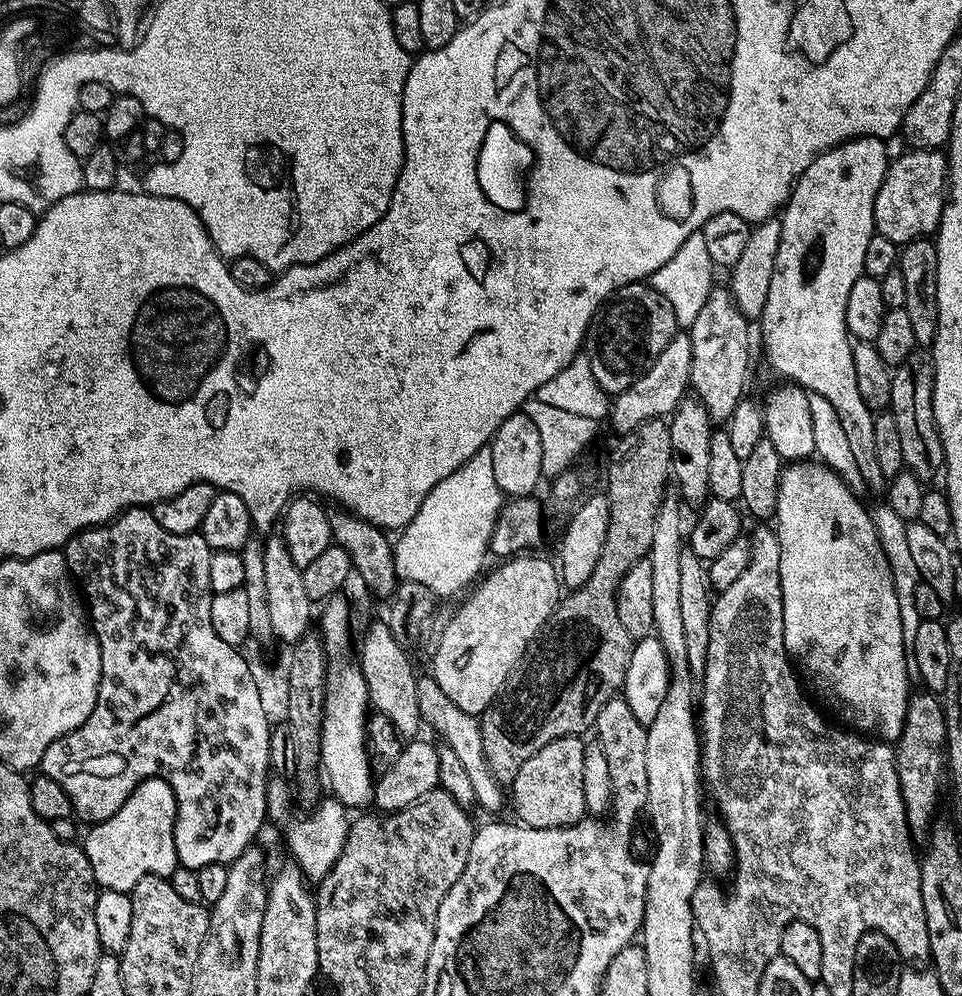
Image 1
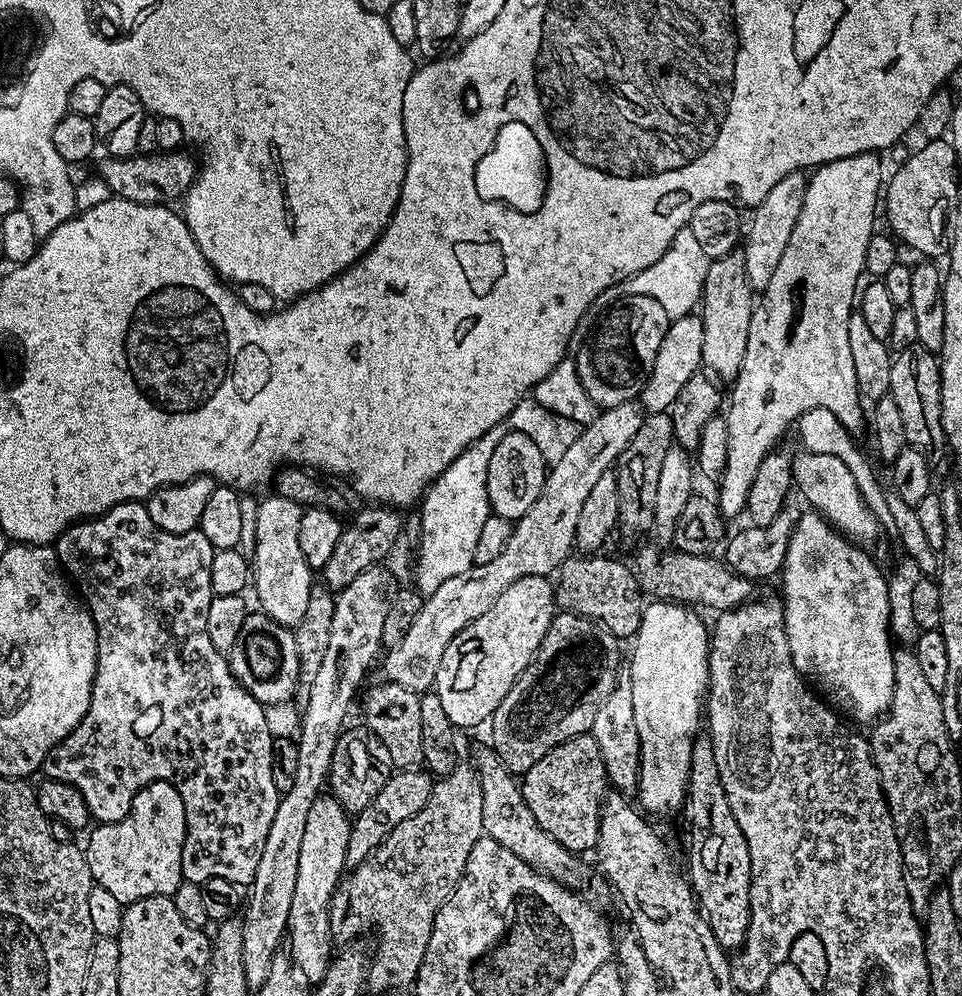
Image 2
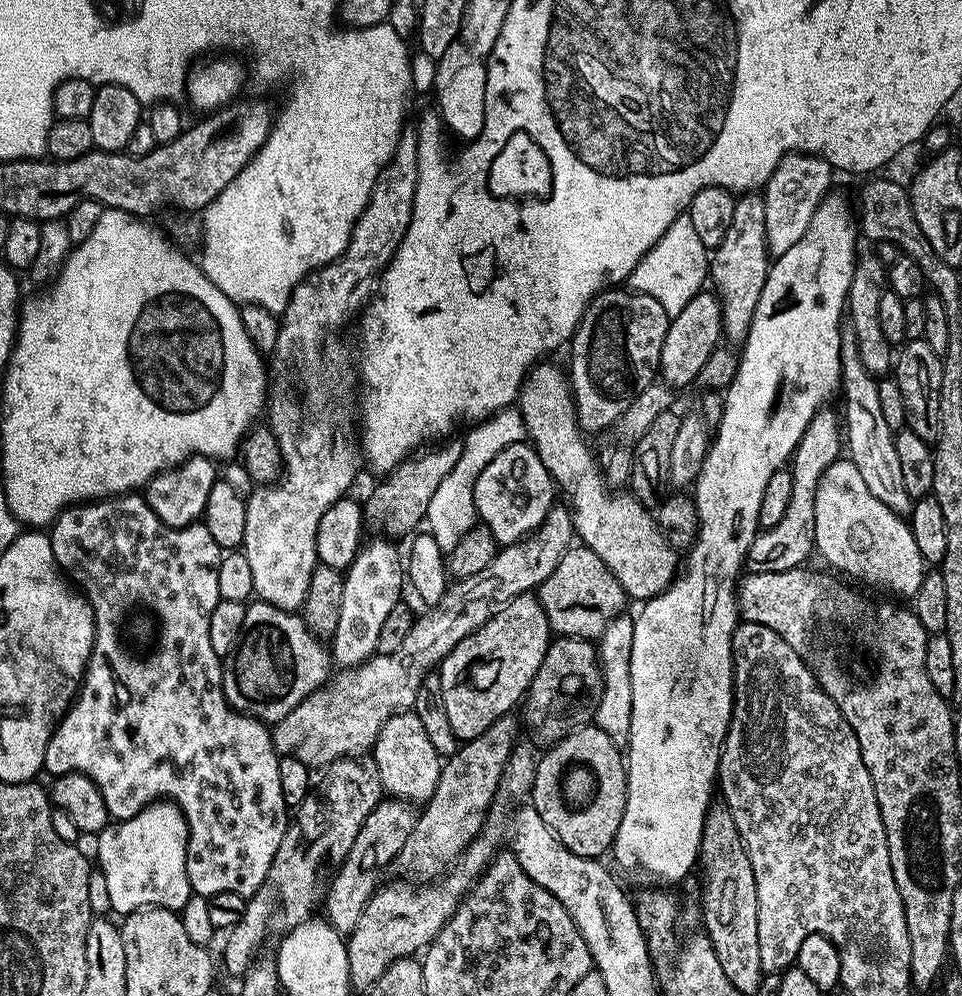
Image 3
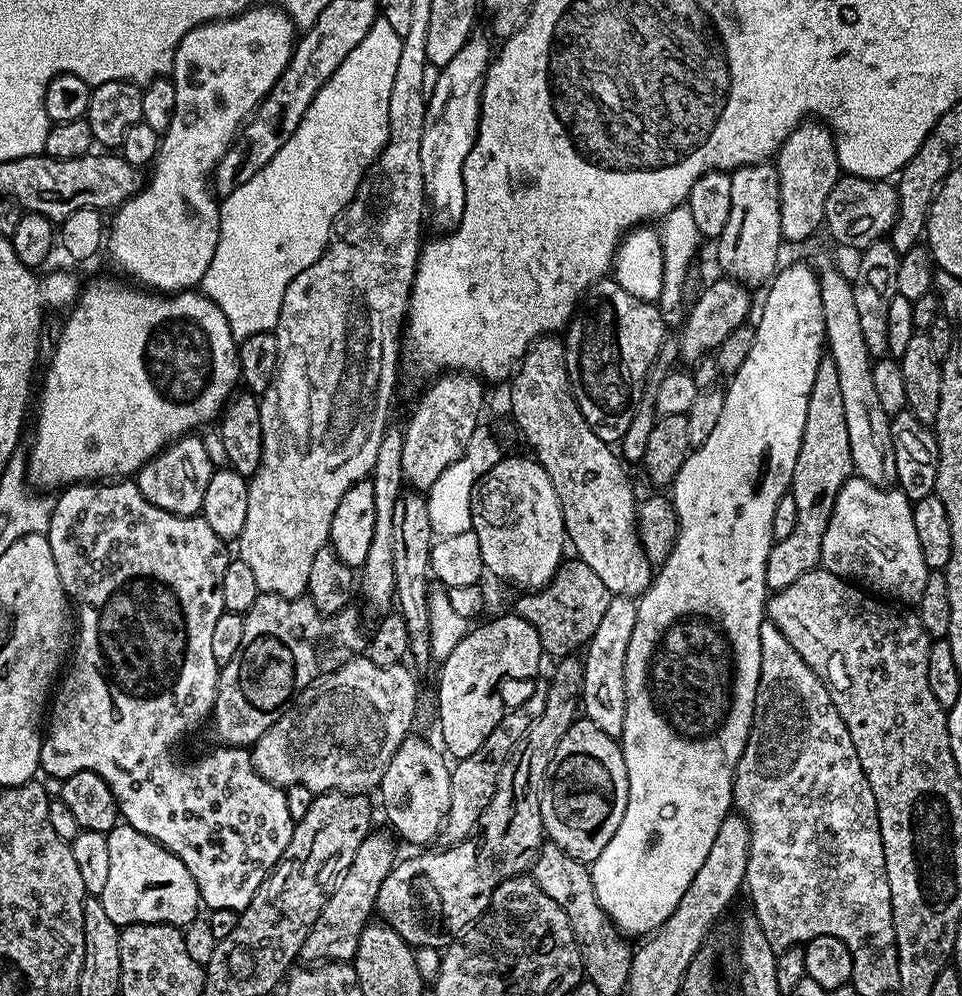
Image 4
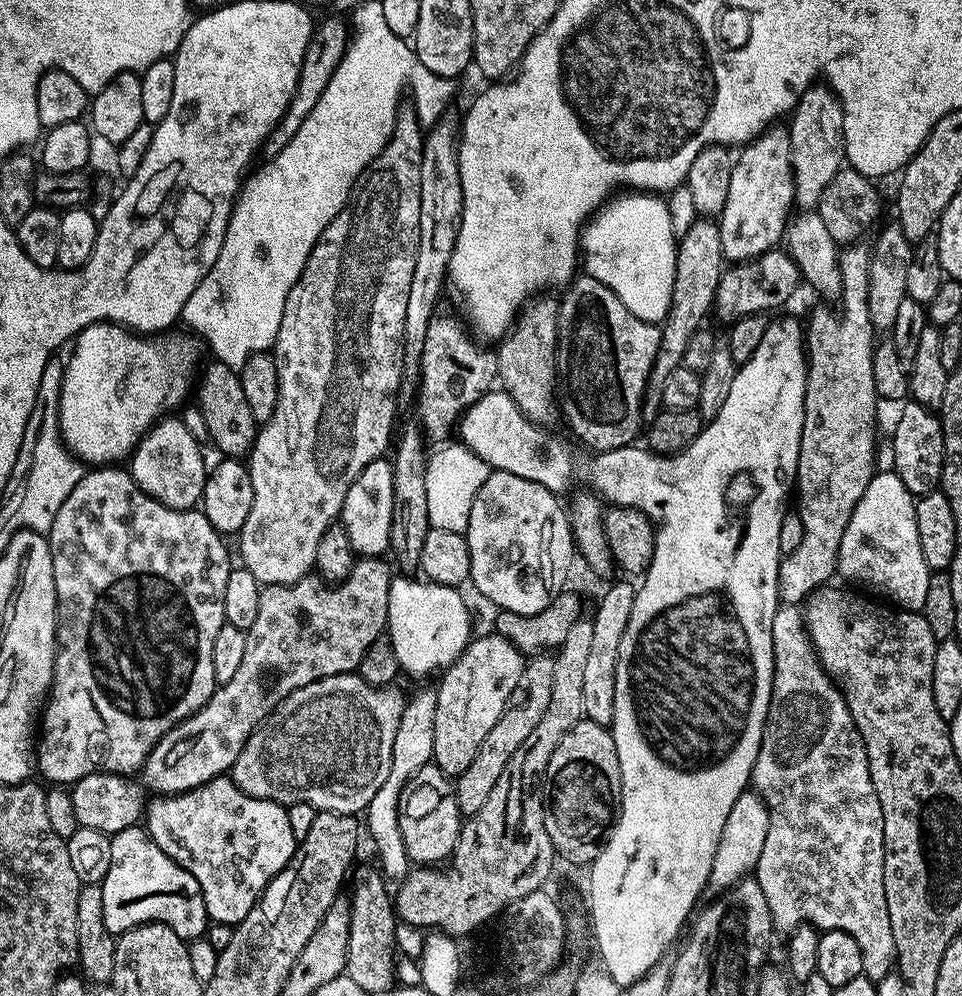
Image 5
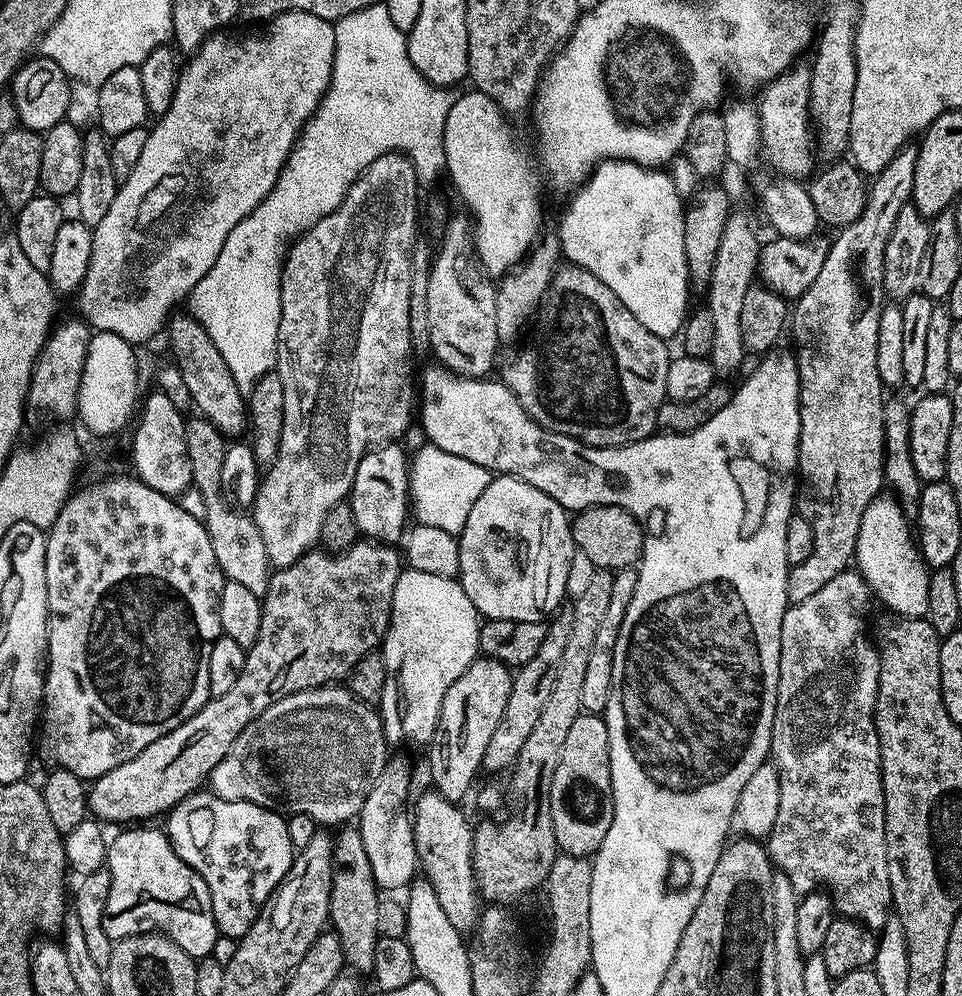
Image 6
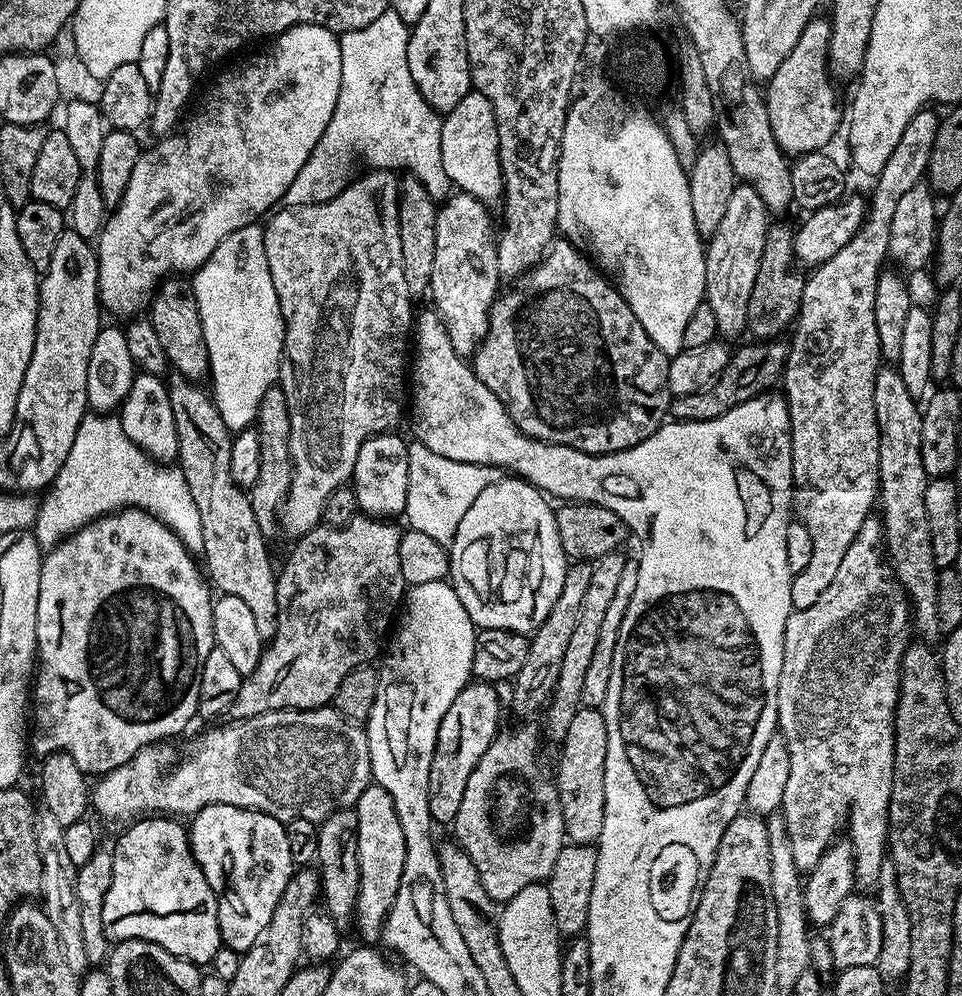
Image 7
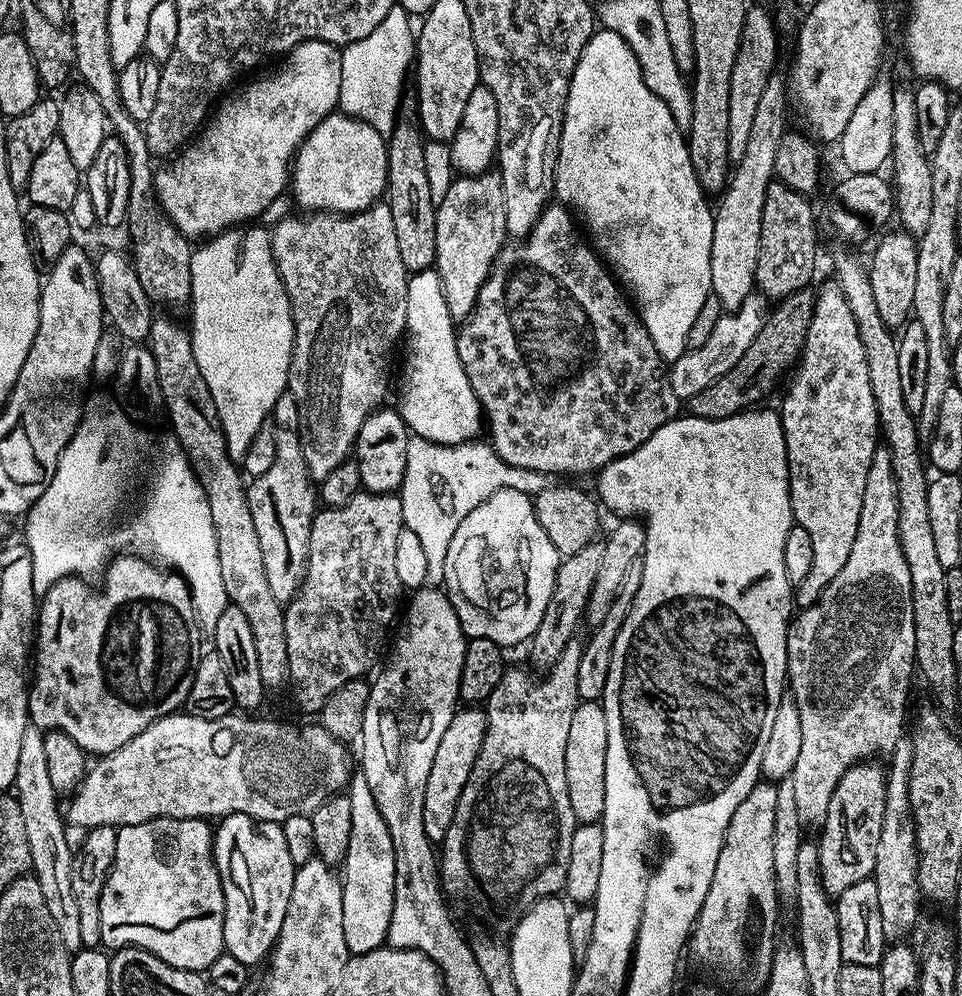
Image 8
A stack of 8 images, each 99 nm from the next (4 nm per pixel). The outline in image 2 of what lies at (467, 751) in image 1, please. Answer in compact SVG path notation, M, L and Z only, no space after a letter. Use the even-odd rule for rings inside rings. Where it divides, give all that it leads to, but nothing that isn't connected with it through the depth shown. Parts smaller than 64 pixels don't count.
M487 743L480 744L472 752L471 767L476 770L476 777L482 786L482 818L484 819L484 835L494 838L494 842L502 842L510 854L518 854L531 868L536 868L543 876L556 880L573 890L583 889L584 879L588 872L579 864L577 857L562 847L542 826L538 826L538 818L530 814L530 806L526 806L524 795L517 777L498 758L498 754Z

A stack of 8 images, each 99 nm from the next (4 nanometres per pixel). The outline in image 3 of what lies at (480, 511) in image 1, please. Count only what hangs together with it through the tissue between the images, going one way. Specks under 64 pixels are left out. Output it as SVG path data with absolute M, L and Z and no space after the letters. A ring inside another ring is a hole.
M509 406L496 412L486 420L473 423L468 437L462 440L462 458L454 462L454 470L442 478L434 498L430 498L430 510L426 517L426 528L438 542L438 546L447 550L458 544L462 534L466 534L477 523L478 517L474 506L474 482L478 482L478 474L498 458L506 446L525 443L528 431L522 422L519 407Z

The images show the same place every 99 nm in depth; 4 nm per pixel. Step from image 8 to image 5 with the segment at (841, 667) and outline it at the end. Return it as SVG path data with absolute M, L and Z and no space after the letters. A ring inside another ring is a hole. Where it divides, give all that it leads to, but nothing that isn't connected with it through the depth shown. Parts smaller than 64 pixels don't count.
M780 604L774 614L772 623L772 646L774 648L774 678L770 706L766 714L766 722L762 730L762 742L758 746L758 758L754 762L751 787L764 799L768 807L770 830L766 830L766 843L762 845L762 858L758 858L754 869L754 879L762 886L762 894L766 894L766 906L770 906L772 926L777 933L789 934L800 924L811 924L817 930L829 932L842 930L850 934L858 942L858 950L862 950L862 966L864 975L872 980L880 980L887 972L893 971L896 962L894 946L894 930L890 930L890 914L886 910L886 886L884 885L884 819L882 806L878 802L878 794L874 790L874 782L870 778L870 766L866 758L866 746L854 726L854 718L844 701L844 693L840 691L835 680L828 675L808 636L804 626L804 613L795 604Z

